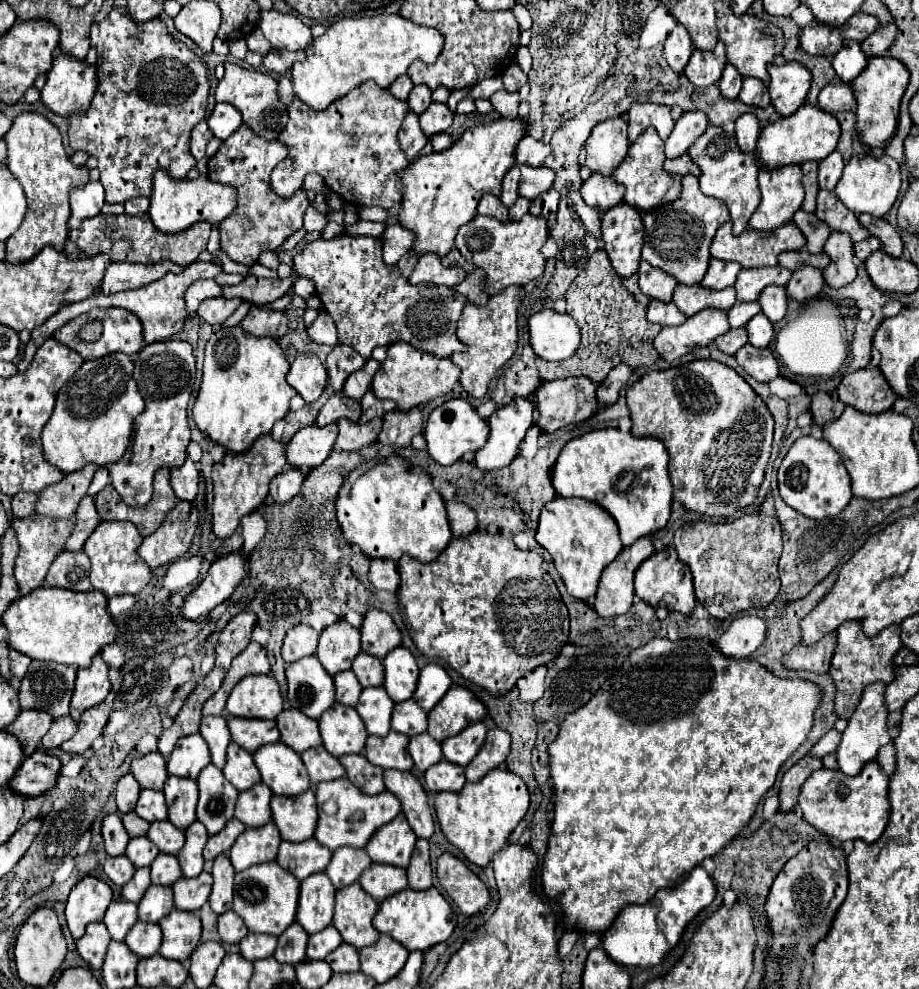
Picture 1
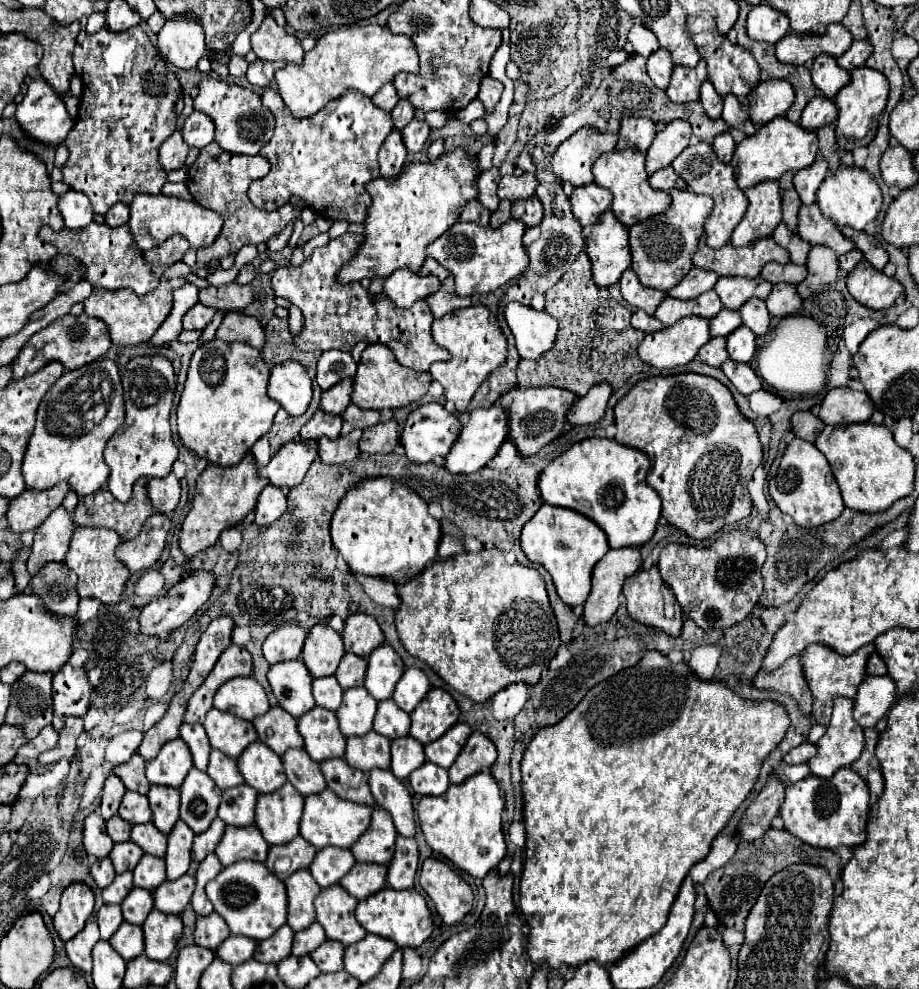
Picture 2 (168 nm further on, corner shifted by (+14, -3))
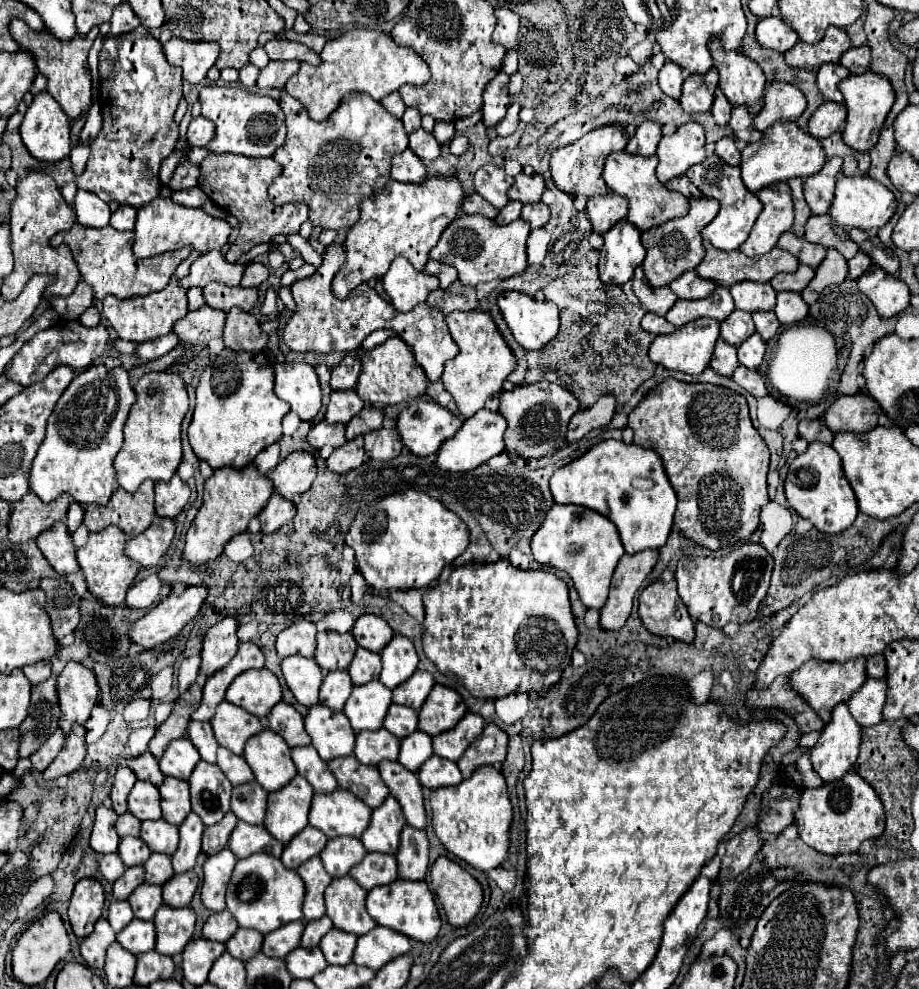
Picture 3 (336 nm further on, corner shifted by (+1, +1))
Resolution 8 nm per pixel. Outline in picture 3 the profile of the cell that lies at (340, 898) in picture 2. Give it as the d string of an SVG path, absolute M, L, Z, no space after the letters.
M350 876L334 878L326 888L326 910L334 928L356 936L364 936L374 930L378 924L374 924L366 912L366 896L368 892Z

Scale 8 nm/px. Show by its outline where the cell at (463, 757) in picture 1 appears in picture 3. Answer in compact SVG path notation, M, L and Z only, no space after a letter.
M468 712L452 730L432 738L434 754L458 762L460 756L466 752L466 748L470 748L470 744L474 744L474 740L482 734L482 728L484 728L484 718L480 714Z

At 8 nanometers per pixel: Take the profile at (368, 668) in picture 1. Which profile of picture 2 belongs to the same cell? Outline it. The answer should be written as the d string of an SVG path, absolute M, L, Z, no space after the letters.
M345 654L341 658L337 672L335 672L335 678L339 680L343 690L349 690L349 688L355 688L355 686L363 686L365 672L367 672L367 660L365 658Z

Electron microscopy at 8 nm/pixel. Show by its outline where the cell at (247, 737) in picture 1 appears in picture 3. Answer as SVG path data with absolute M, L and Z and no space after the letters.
M226 700L220 702L210 724L214 728L214 736L216 736L218 744L228 748L234 754L242 754L246 740L250 740L250 736L264 730L262 722L254 714L250 714L244 708L234 706Z

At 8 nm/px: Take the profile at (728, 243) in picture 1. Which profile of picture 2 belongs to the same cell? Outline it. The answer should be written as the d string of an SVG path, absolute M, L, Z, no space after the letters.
M701 236L699 248L693 256L693 266L701 270L711 270L719 276L755 278L767 262L789 262L787 252L781 246L773 244L773 238L757 240L745 248L733 248L731 244L725 244L723 248L713 250L705 244L705 238Z

